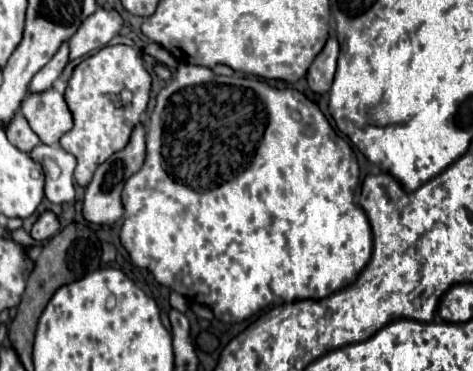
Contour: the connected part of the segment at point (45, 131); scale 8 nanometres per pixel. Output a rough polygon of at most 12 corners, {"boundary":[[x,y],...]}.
{"boundary":[[54,89],[30,93],[20,111],[46,145],[72,129],[72,113]]}

